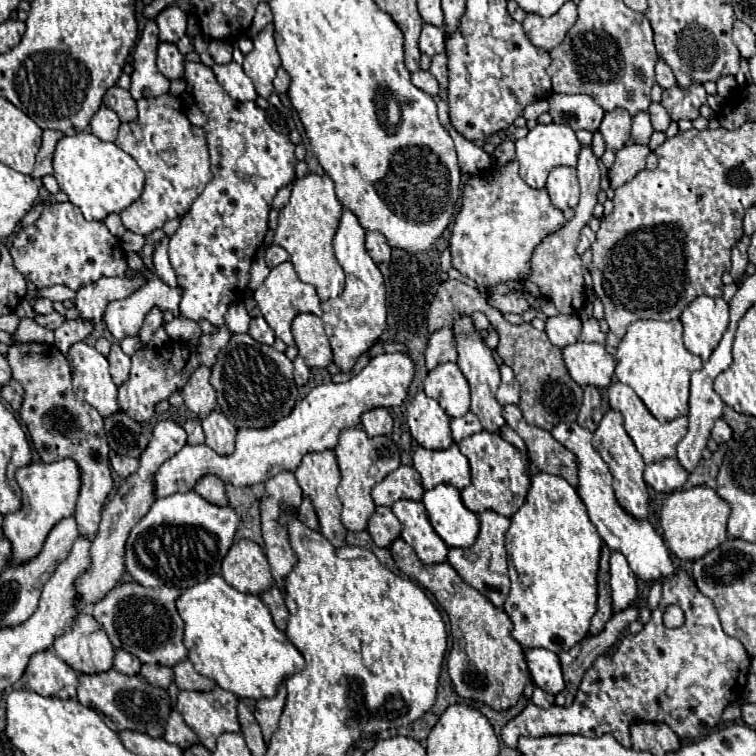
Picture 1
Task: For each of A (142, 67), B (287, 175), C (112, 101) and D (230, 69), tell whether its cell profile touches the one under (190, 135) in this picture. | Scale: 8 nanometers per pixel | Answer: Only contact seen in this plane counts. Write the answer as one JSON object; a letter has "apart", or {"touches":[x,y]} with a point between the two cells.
{"A":{"touches":[152,97]},"B":{"touches":[210,170]},"C":{"touches":[135,118]},"D":"apart"}

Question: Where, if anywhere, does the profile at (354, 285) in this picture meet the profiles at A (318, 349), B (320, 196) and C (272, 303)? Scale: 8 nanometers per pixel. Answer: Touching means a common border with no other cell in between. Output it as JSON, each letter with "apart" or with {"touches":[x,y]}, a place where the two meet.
{"A":{"touches":[327,337]},"B":{"touches":[337,260]},"C":{"touches":[321,309]}}

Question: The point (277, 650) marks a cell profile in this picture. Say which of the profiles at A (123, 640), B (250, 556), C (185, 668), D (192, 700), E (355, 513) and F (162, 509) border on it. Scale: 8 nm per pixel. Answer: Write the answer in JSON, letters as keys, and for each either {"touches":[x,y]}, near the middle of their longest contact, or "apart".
{"A":{"touches":[183,624]},"B":{"touches":[235,587]},"C":{"touches":[201,673]},"D":{"touches":[228,691]},"E":"apart","F":{"touches":[201,581]}}

